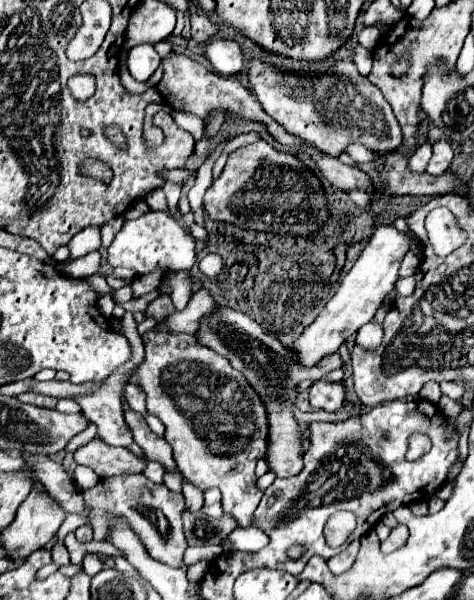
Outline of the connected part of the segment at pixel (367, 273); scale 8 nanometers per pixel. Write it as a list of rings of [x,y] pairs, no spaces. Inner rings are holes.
[[[379,225],[375,229],[375,235],[367,243],[365,251],[359,255],[353,269],[349,271],[349,275],[343,277],[339,291],[329,299],[329,303],[319,313],[319,317],[291,345],[291,349],[297,353],[297,359],[303,365],[311,367],[321,357],[335,353],[339,349],[339,345],[347,341],[349,335],[353,335],[361,325],[365,325],[373,319],[377,307],[383,303],[385,295],[393,289],[393,285],[399,277],[397,271],[399,271],[401,259],[409,251],[413,241],[415,241],[415,235],[409,227],[407,227],[407,233],[401,233],[395,225]]]

